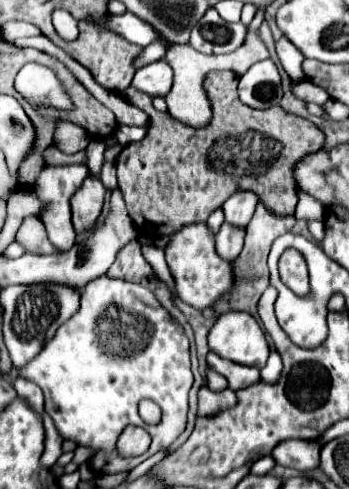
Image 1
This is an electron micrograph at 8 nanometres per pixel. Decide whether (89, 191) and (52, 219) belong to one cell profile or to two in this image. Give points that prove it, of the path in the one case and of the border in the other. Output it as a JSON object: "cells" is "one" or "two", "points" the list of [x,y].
{"cells":"two","points":[[76,234],[72,223],[70,200],[90,175]]}

